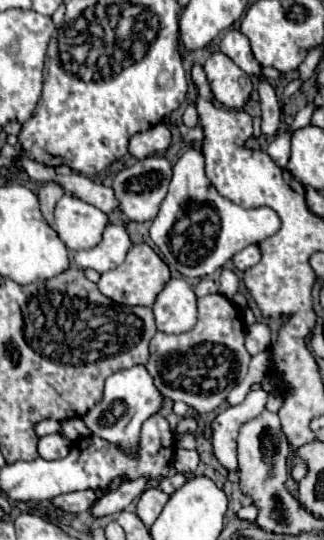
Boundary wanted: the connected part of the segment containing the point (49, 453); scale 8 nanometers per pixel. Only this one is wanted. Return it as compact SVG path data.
M51 434L39 440L39 456L45 460L65 458L69 454L69 448L71 448L71 442L67 442L63 434Z

